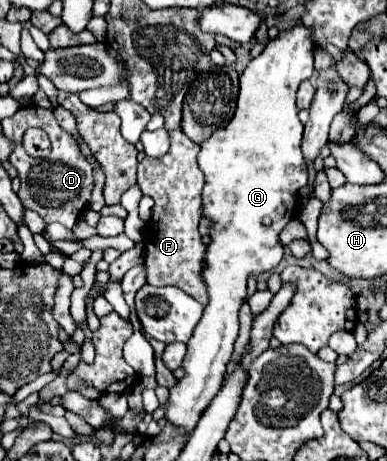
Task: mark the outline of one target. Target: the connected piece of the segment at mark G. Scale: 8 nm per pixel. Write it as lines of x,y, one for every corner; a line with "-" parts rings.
298,24
288,32
280,32
276,40
270,40
264,52
256,56
240,76
240,94
234,118
224,128
214,130
214,134
200,144
198,166
206,180
202,190
202,216
212,222
208,232
210,242
202,260
202,280
206,284
208,304
204,308
202,320
198,322
192,338
188,340
188,352
182,360
184,376
176,382
174,388
170,388
170,398
166,400
166,404
154,412
154,420
168,420
176,428
180,428
180,434
184,436
190,436
202,412
210,406
210,402
222,388
226,366
232,360
234,342
238,338
238,310
246,300
248,278
270,272
280,264
284,256
284,246
278,234
300,212
298,190
308,184
308,172
306,160
300,150
304,126
298,118
296,90
302,80
308,80
314,74
312,50
312,30
304,24

